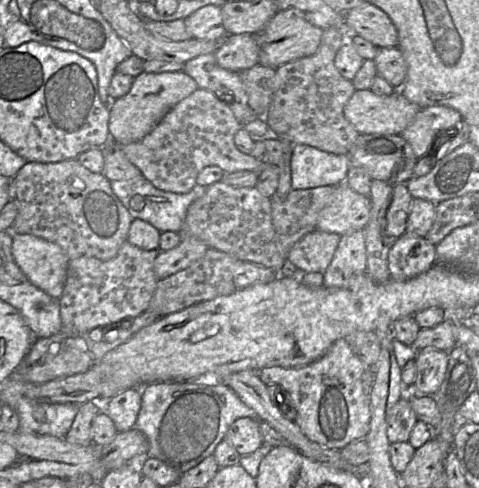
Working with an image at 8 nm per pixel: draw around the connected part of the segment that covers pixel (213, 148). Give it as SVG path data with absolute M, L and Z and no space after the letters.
M198 88L172 107L145 137L120 148L154 187L184 194L196 185L196 178L205 167L218 166L225 174L237 171L259 173L265 167L266 162L237 149L234 136L241 127L227 103L214 93Z

